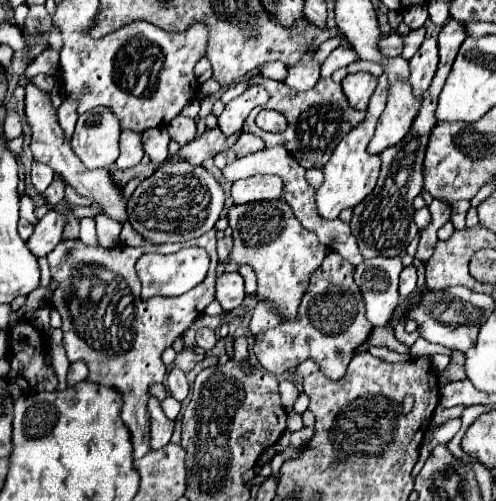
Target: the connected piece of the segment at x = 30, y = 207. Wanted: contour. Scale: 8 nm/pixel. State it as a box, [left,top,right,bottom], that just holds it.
[19,193,38,225]

